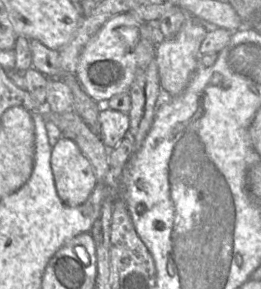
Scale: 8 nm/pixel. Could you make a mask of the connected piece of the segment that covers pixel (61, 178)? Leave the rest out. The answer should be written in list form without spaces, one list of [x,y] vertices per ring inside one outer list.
[[[61,137],[52,147],[50,166],[60,200],[68,207],[85,203],[97,184],[93,168],[76,142]]]

